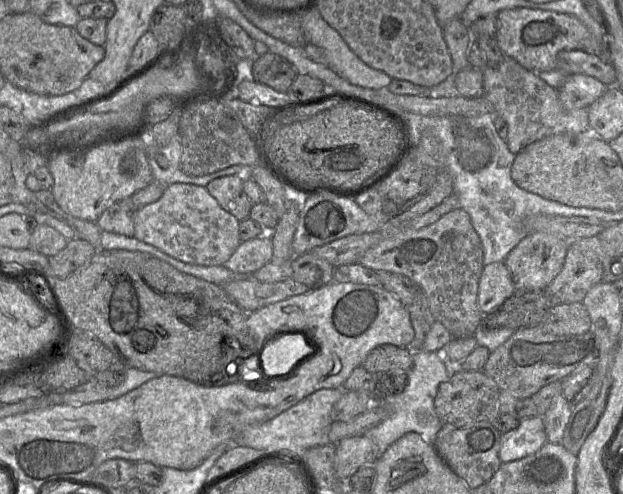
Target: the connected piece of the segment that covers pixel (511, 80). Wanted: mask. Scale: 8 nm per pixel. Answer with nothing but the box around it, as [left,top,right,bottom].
[483,57,590,154]

